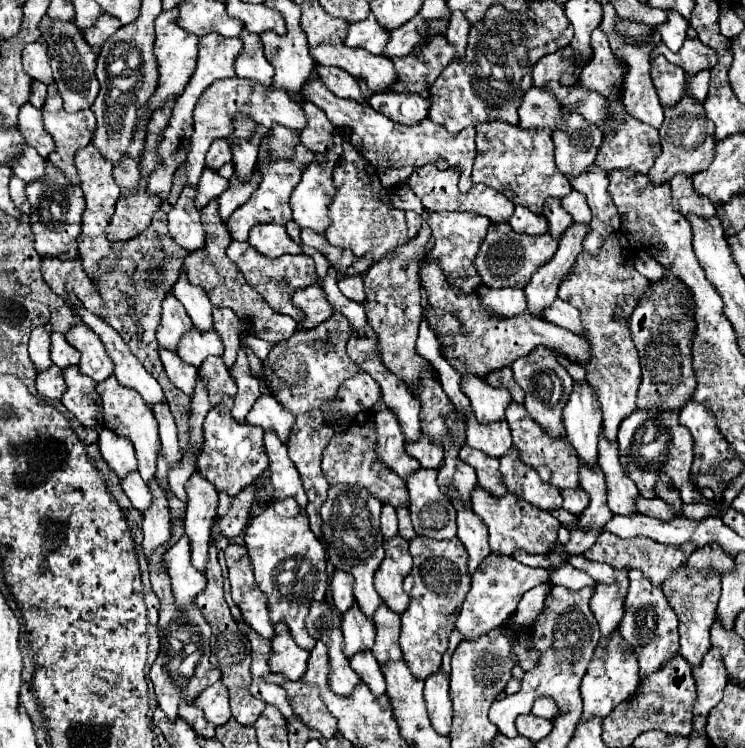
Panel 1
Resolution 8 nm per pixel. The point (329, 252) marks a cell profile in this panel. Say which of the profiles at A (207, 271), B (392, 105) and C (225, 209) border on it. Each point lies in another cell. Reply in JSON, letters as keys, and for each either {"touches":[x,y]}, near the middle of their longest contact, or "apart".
{"A":"apart","B":"apart","C":"apart"}

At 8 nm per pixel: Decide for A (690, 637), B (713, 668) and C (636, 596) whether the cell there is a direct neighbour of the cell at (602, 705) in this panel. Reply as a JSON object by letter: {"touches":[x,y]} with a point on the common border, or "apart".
{"A":"apart","B":"apart","C":{"touches":[637,663]}}

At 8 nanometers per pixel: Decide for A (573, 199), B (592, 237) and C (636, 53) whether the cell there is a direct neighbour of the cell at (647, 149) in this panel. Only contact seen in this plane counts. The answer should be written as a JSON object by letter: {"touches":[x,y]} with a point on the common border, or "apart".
{"A":"apart","B":{"touches":[600,168]},"C":{"touches":[640,120]}}

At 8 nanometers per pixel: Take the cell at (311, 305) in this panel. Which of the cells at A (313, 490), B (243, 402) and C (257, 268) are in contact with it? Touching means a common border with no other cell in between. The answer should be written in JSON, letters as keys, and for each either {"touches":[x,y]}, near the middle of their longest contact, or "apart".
{"A":{"touches":[318,324]},"B":"apart","C":{"touches":[297,305]}}

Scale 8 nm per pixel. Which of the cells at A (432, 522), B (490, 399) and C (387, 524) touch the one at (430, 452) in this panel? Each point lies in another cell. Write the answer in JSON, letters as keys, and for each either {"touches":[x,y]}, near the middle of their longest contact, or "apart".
{"A":{"touches":[429,468]},"B":"apart","C":"apart"}

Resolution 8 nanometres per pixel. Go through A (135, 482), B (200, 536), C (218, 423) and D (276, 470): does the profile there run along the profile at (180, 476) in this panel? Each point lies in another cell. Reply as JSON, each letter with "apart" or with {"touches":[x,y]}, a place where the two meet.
{"A":"apart","B":{"touches":[184,486]},"C":{"touches":[195,464]},"D":"apart"}

